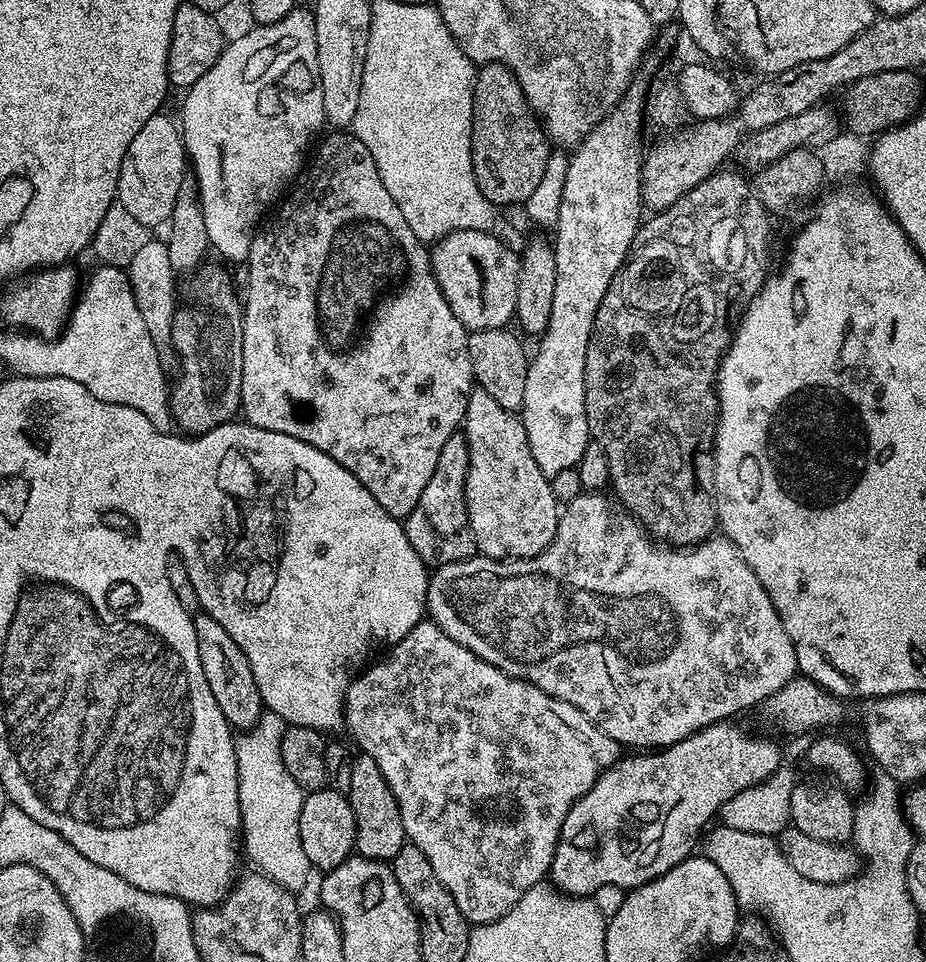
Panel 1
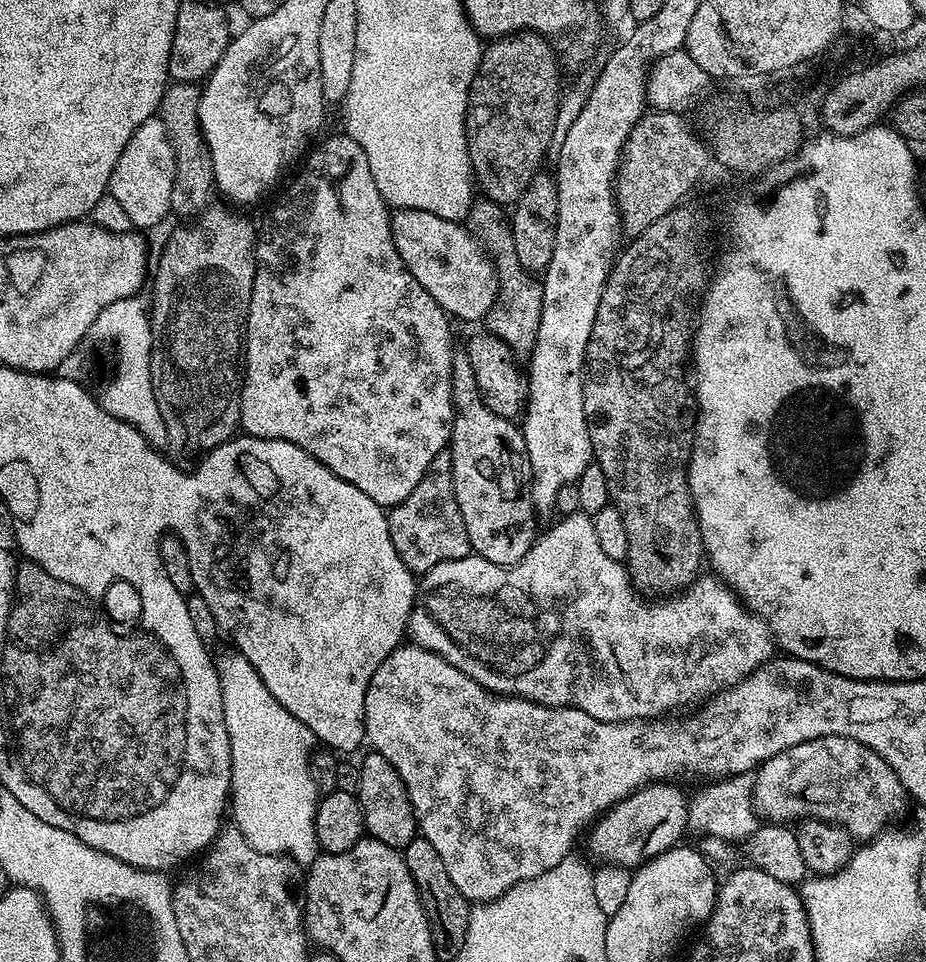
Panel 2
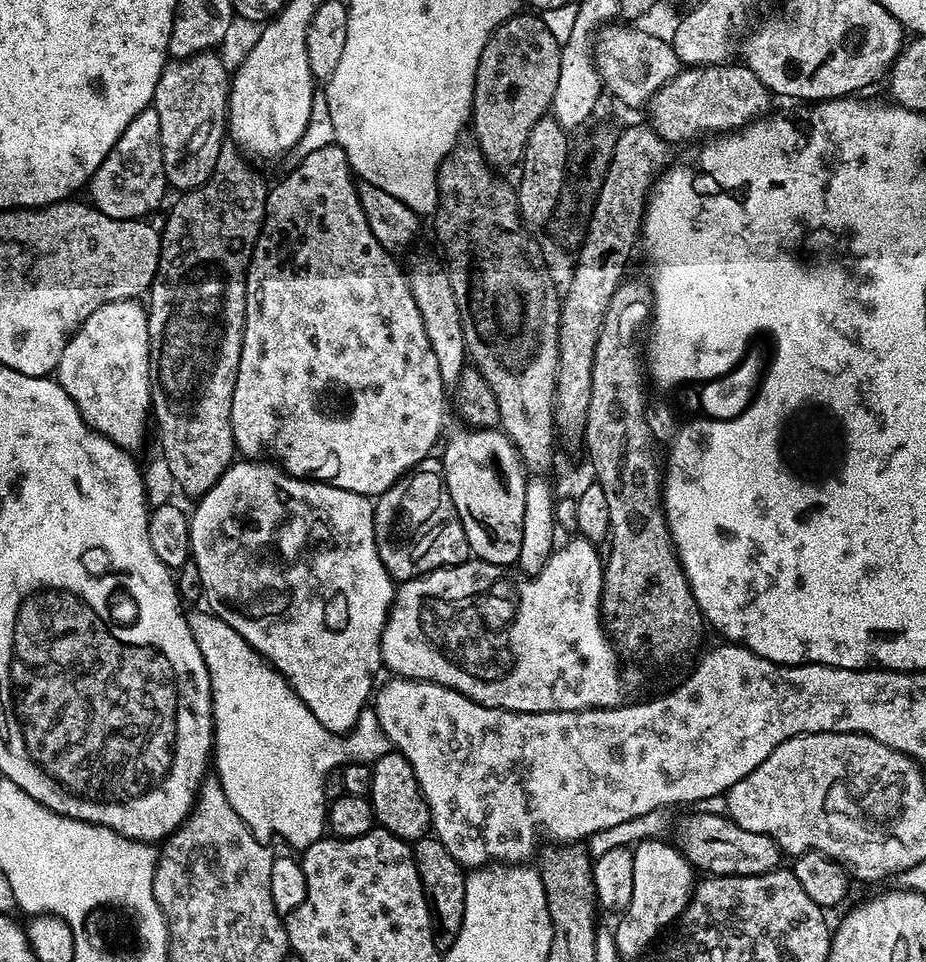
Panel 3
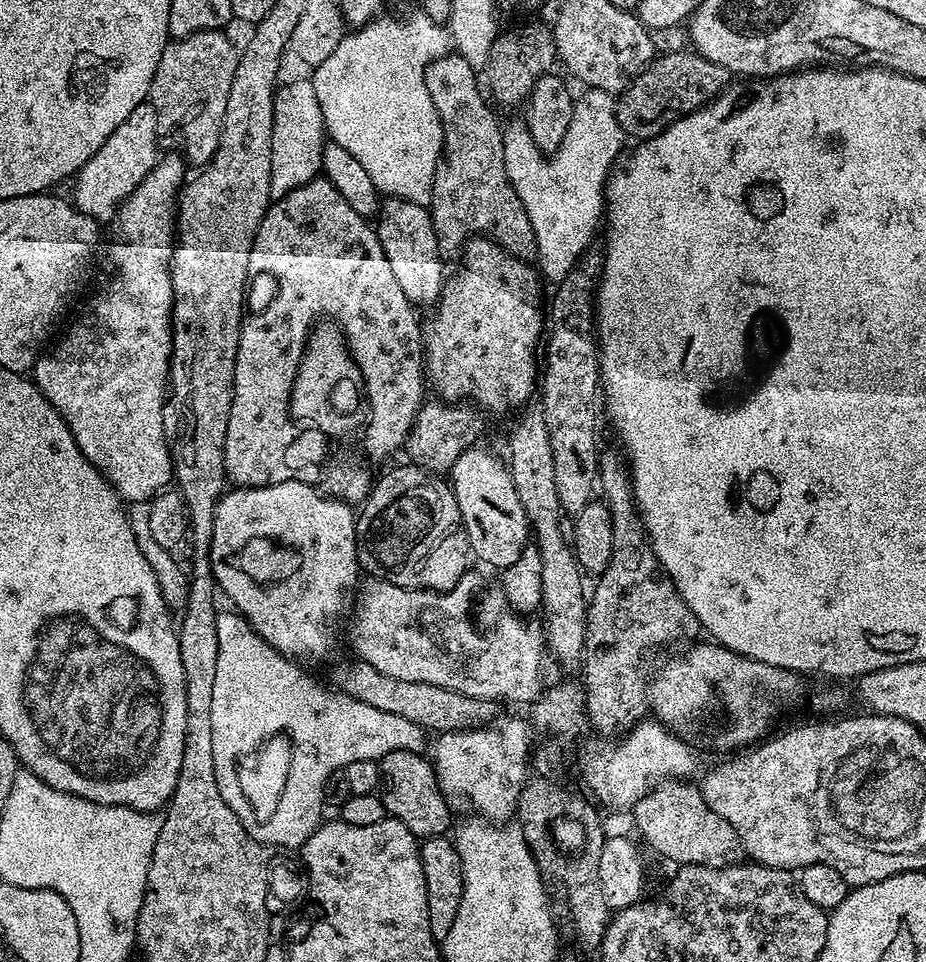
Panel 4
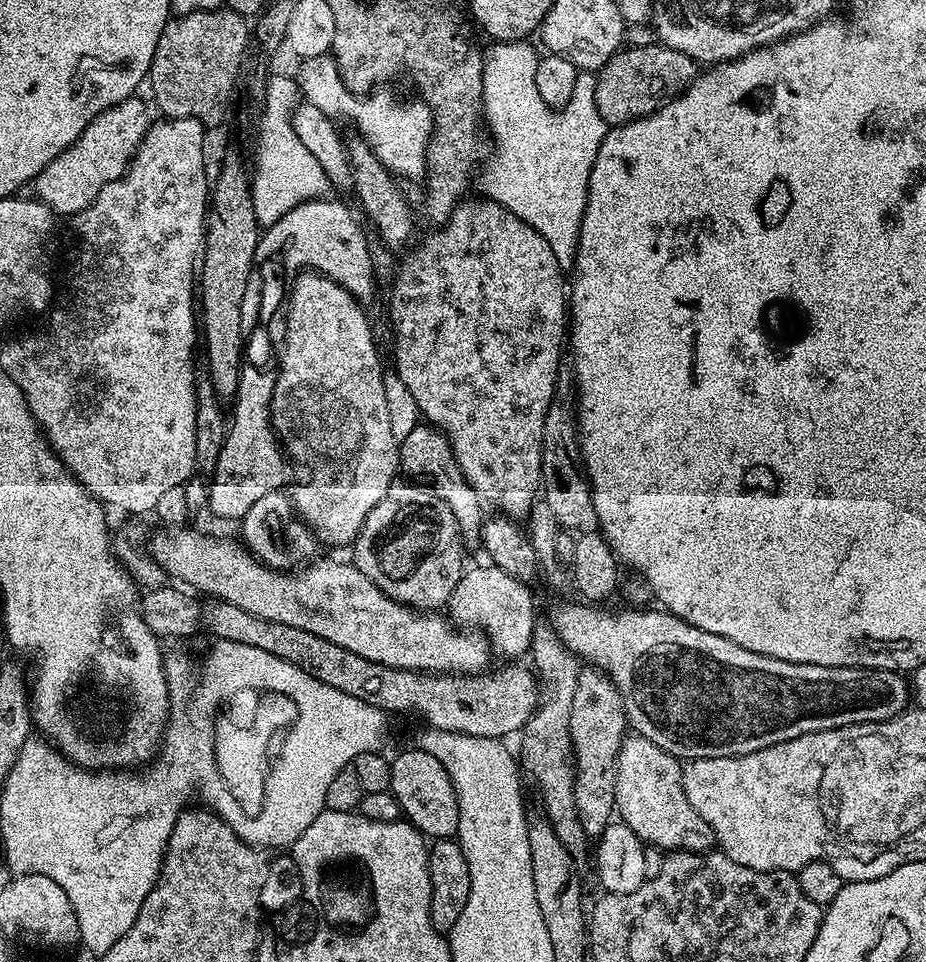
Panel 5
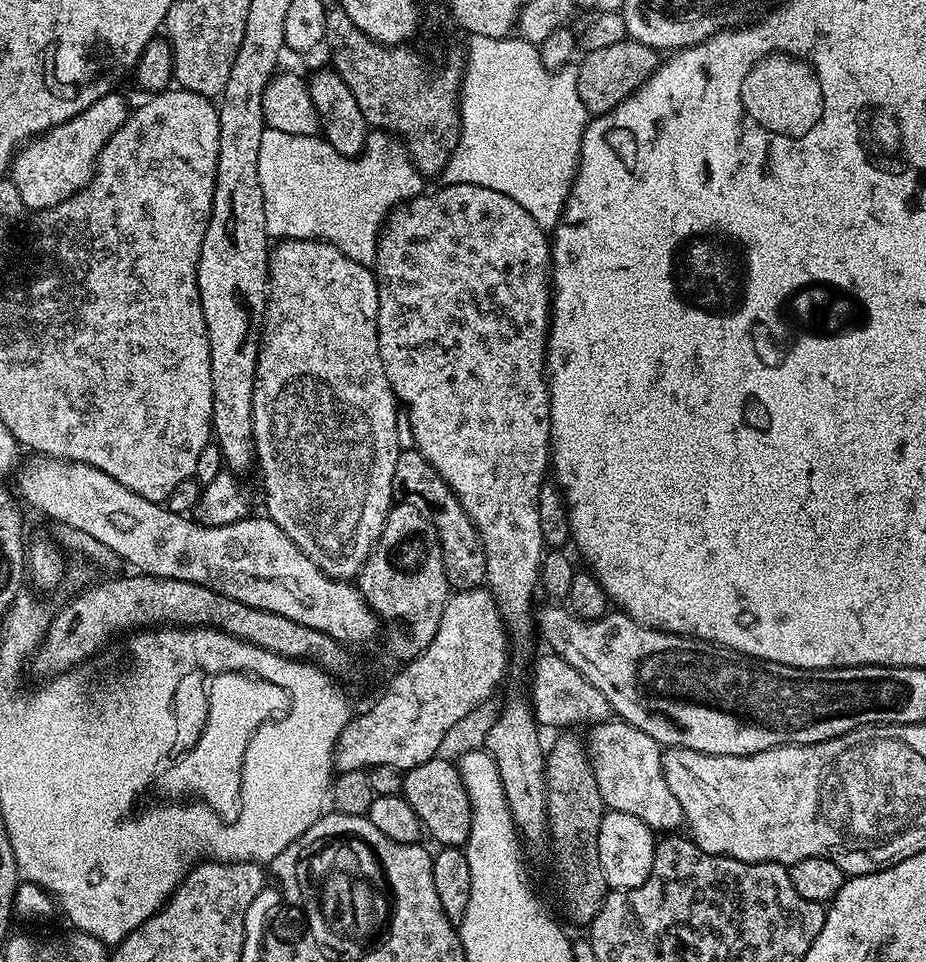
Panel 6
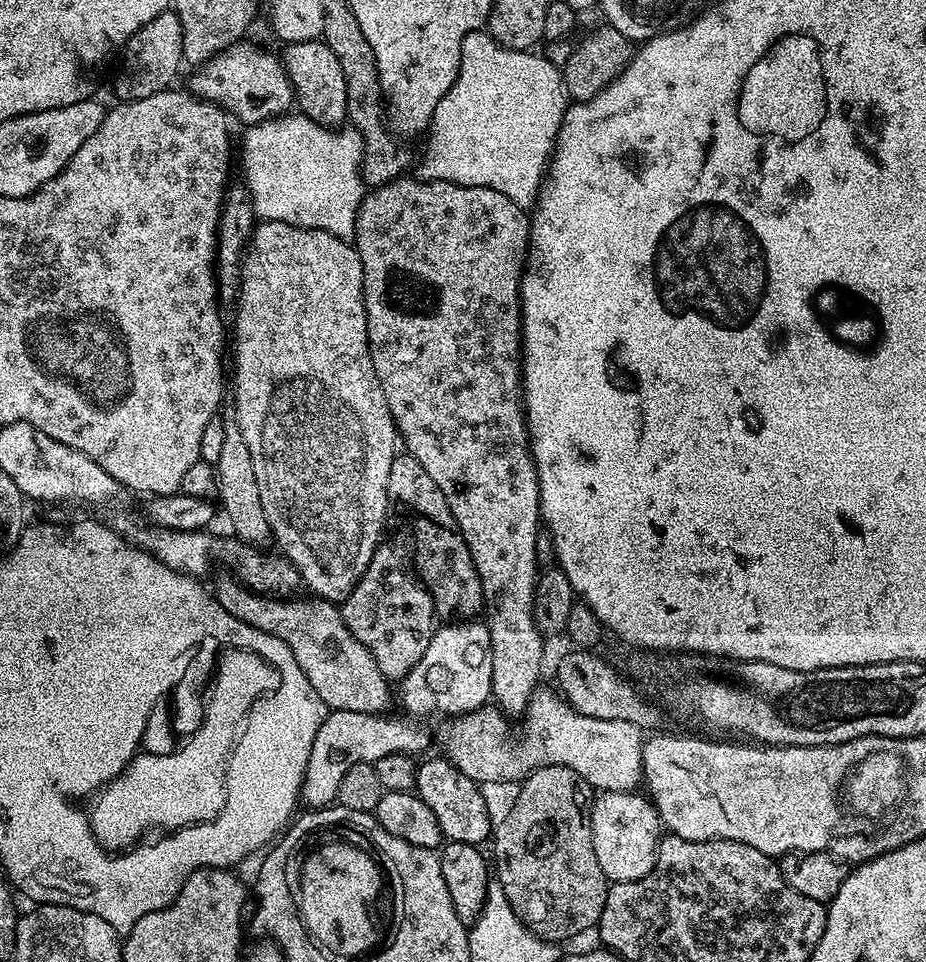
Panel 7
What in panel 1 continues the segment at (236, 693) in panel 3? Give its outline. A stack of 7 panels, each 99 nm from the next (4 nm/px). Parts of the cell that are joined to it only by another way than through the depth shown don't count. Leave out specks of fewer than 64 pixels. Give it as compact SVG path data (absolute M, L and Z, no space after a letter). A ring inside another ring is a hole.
M264 718L252 729L235 737L242 848L247 859L249 856L264 876L278 882L286 891L300 894L314 875L298 834L298 818L306 793L294 778L290 778L290 770L286 770L282 762L283 737L283 731L268 732L267 719Z

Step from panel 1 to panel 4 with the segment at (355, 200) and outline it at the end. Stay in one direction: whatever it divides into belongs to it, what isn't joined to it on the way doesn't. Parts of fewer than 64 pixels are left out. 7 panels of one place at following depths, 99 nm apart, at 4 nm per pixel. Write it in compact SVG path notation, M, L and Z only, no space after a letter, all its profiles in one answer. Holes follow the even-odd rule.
M326 178L310 180L290 190L284 196L273 199L269 204L266 214L260 220L260 225L256 231L256 237L250 250L250 262L257 269L269 272L276 279L276 293L272 296L272 301L265 306L261 312L256 312L247 317L241 323L240 337L238 338L238 350L236 351L236 365L234 366L234 394L232 395L232 405L230 406L230 422L226 422L226 446L224 447L224 474L229 481L233 480L236 488L261 488L270 486L278 482L295 480L307 468L312 468L315 464L320 464L324 460L324 443L326 437L323 432L307 430L300 433L297 421L293 420L292 413L289 412L290 394L294 386L294 378L298 374L300 360L304 357L304 347L308 344L308 333L312 331L318 318L334 318L344 332L344 337L348 340L348 349L352 351L352 356L356 360L356 365L360 367L360 377L364 379L364 391L367 403L370 405L370 419L367 421L364 432L364 448L376 460L384 460L391 452L396 452L405 447L408 439L408 432L412 429L412 423L416 420L416 412L421 404L425 403L424 388L426 392L426 377L424 374L424 342L422 339L422 320L416 317L417 309L402 294L402 286L398 286L398 281L394 278L394 273L390 271L390 262L386 262L386 254L376 237L375 227L365 217L358 214L358 210L353 210L346 198L338 194L332 183Z

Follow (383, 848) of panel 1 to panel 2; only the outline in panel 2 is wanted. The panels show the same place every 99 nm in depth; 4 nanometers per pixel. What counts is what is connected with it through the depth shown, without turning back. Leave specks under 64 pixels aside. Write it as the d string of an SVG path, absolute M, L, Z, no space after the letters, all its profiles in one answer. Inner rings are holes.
M365 751L364 761L359 761L360 781L358 795L362 814L364 815L364 830L371 839L386 842L386 846L403 850L418 834L414 806L410 802L410 794L394 766L382 754Z

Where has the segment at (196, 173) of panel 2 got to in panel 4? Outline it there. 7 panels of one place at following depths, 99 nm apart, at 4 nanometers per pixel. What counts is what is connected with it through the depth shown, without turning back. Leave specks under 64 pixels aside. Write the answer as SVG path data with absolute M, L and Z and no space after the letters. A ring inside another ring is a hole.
M221 29L199 31L184 40L173 39L163 48L151 79L148 102L154 106L158 116L159 137L179 135L185 161L196 168L211 161L217 150L238 60L239 51Z

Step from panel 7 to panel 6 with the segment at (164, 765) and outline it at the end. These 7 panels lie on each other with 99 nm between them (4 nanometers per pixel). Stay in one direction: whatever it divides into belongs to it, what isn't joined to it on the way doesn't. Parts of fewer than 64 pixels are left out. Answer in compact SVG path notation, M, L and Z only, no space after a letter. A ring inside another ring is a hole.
M226 670L211 677L206 691L207 724L197 744L179 759L180 764L159 775L158 784L172 796L197 796L224 820L240 810L241 772L249 741L265 721L287 711L289 696L276 683L243 670Z

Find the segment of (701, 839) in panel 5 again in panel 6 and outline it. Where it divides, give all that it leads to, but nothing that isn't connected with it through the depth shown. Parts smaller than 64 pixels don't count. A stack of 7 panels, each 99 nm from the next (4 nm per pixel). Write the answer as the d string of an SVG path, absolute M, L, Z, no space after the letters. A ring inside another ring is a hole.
M609 718L593 727L589 736L586 736L588 759L592 761L594 778L598 778L598 788L604 799L605 809L634 814L634 818L642 818L646 826L652 828L656 834L672 834L685 827L682 806L678 806L678 798L674 798L670 786L666 786L664 773L664 757L662 746L650 734L630 726L619 718Z

